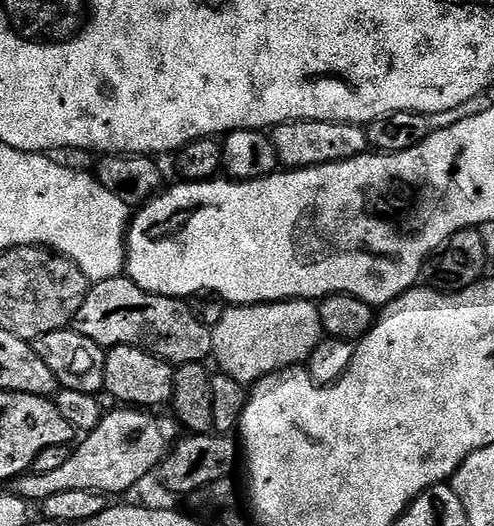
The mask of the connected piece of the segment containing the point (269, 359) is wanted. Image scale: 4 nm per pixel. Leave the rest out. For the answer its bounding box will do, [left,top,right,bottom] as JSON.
[212,299,323,385]

